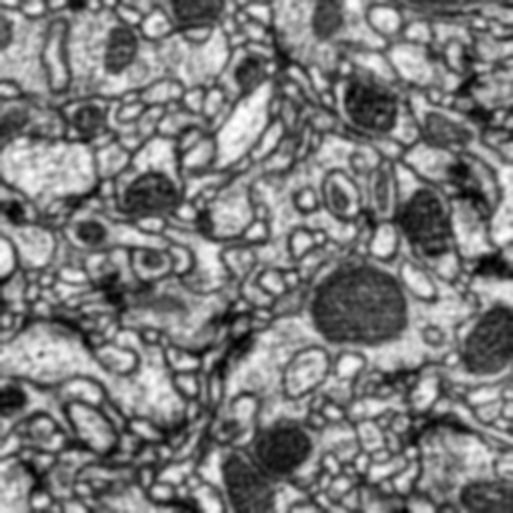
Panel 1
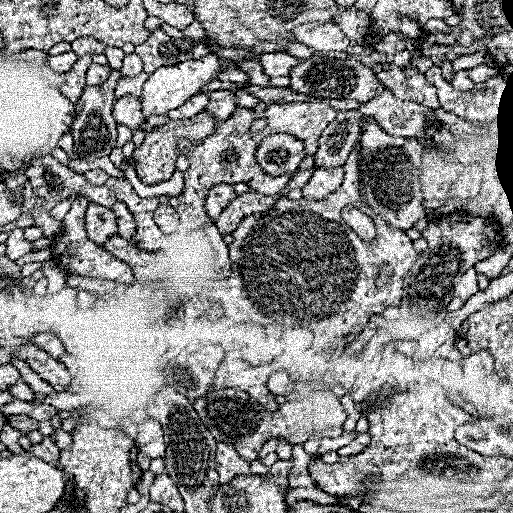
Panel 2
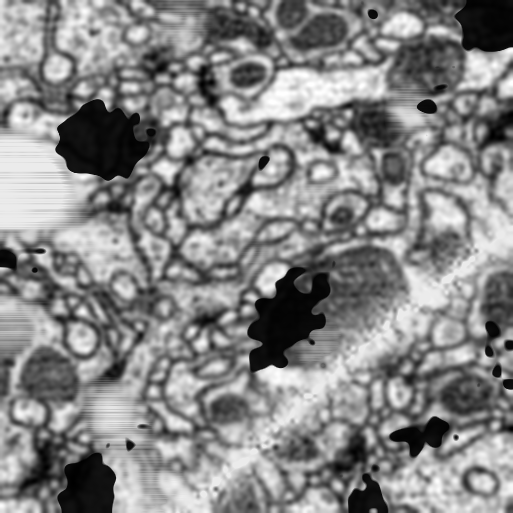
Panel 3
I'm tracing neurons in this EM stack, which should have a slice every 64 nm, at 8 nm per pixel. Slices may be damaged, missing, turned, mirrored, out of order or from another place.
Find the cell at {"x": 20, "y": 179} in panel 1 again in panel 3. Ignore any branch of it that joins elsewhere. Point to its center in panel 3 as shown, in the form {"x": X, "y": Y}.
{"x": 27, "y": 118}

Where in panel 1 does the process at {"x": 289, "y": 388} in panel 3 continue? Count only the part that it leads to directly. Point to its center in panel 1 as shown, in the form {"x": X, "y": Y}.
{"x": 366, "y": 307}

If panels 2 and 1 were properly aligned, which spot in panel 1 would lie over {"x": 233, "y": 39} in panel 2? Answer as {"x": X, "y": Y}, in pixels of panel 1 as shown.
{"x": 293, "y": 45}

